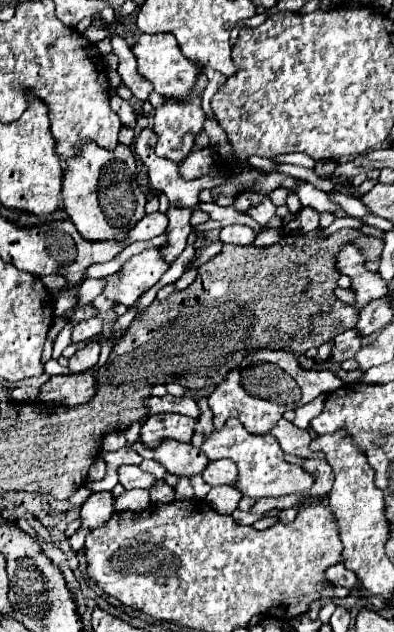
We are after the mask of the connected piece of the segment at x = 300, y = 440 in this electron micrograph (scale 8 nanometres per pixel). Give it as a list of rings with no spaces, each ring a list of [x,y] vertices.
[[[280,419],[278,425],[270,433],[276,437],[276,441],[280,443],[284,453],[290,453],[290,455],[303,459],[325,458],[323,453],[316,453],[308,449],[308,445],[312,441],[310,433],[306,429],[298,429],[294,423],[290,423],[286,419]]]

